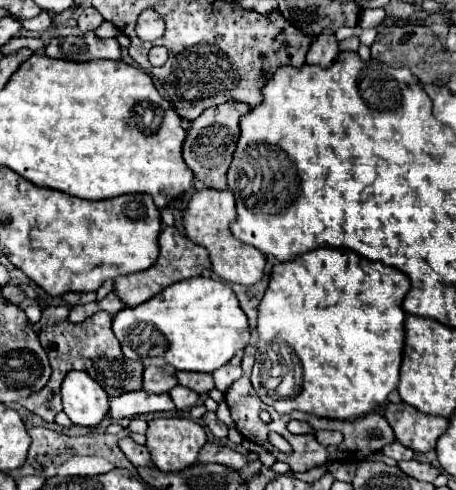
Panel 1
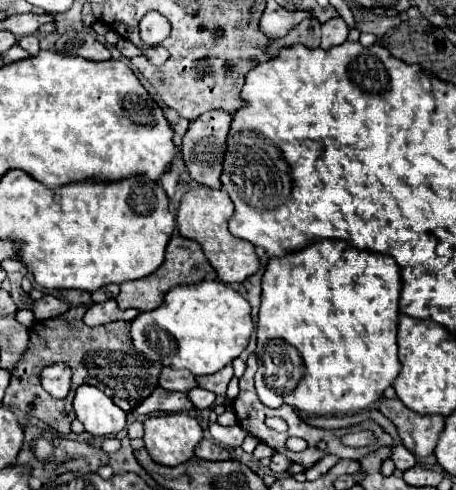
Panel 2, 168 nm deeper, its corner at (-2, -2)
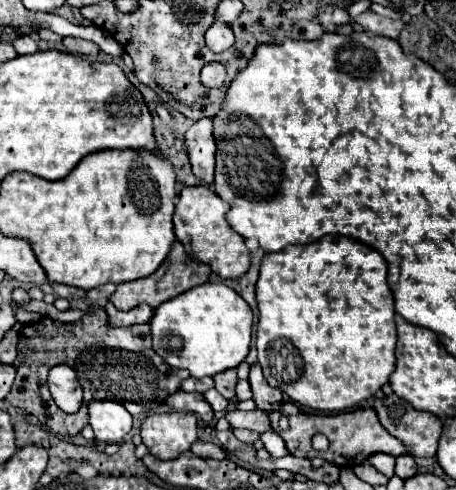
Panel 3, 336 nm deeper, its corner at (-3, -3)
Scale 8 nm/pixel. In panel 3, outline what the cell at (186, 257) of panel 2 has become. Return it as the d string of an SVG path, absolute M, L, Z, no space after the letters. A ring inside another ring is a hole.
M175 241L169 255L167 255L167 259L163 261L163 265L153 275L117 285L117 291L111 295L111 303L121 311L129 311L129 309L133 309L133 307L137 307L141 303L147 303L147 305L151 305L155 309L163 301L173 299L175 295L179 295L179 293L183 293L187 289L193 289L197 285L207 283L209 275L211 275L211 267L207 263L201 263L201 261L195 261L193 257L189 257L183 243Z

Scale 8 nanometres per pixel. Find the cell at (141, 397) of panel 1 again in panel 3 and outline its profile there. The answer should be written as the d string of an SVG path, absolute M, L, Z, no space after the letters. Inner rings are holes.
M185 391L173 393L171 397L167 397L165 405L169 409L175 409L175 411L197 413L203 417L203 421L211 421L211 417L213 417L213 409L209 407L209 403L199 393L185 393Z

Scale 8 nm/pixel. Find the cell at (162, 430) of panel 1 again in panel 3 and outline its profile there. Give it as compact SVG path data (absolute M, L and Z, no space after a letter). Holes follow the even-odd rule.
M185 411L149 415L141 425L141 437L151 455L171 461L197 441L195 415Z

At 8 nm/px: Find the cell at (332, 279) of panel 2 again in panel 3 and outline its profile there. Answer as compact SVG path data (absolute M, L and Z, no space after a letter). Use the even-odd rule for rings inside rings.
M327 235L297 249L267 253L257 281L257 351L267 383L299 407L315 411L345 411L375 397L395 371L395 309L387 281L385 257L343 235Z

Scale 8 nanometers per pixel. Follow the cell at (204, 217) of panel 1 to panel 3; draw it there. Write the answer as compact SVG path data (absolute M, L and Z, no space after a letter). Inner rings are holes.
M185 187L179 193L179 201L173 213L173 225L177 239L185 245L185 251L193 259L207 263L221 279L239 279L251 267L251 253L245 245L245 239L235 233L225 221L227 209L229 205L209 187Z

